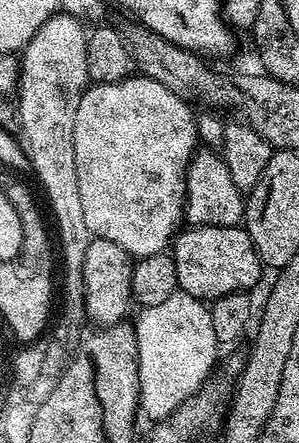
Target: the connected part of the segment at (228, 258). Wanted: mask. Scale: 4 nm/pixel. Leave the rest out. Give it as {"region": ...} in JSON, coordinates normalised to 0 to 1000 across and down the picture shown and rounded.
{"region":[[[823,510],[656,512],[602,519],[579,542],[595,655],[649,675],[716,679],[796,657],[836,659],[886,619],[880,591]]]}

